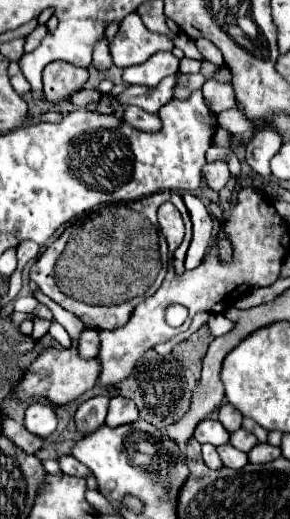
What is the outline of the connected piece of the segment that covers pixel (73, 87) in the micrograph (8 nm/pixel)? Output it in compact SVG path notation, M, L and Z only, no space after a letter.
M51 61L43 69L43 93L45 99L53 107L61 107L63 103L71 103L71 97L85 89L89 81L89 71L83 67L75 67L67 61Z

